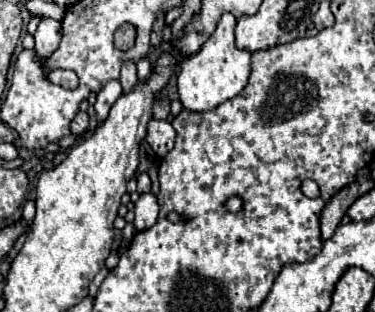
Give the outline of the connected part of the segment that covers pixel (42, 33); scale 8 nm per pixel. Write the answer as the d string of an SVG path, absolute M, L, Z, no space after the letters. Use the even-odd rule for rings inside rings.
M42 18L42 22L38 24L38 30L34 34L36 38L36 52L40 56L50 56L58 44L60 44L60 22L54 18Z

